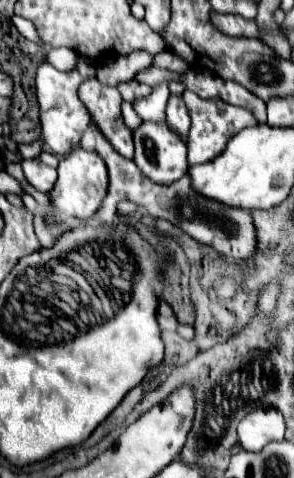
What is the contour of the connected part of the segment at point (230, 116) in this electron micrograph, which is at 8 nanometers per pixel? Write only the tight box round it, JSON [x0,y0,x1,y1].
[182,92,258,166]

